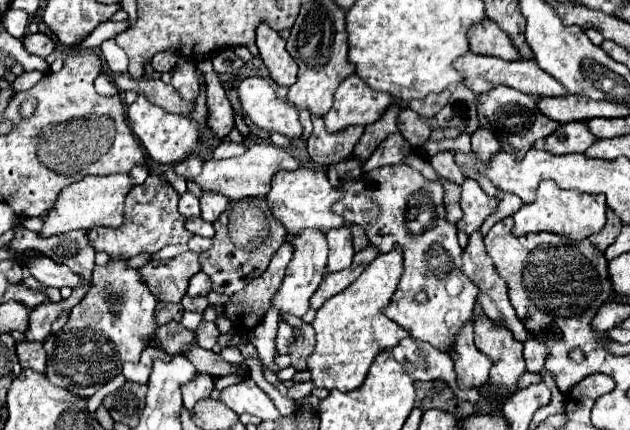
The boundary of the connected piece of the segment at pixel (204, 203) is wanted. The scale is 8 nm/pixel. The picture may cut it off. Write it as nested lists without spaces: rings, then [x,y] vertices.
[[[204,193],[200,197],[200,207],[202,207],[202,219],[214,223],[224,211],[226,211],[228,199],[222,197],[220,193]]]

